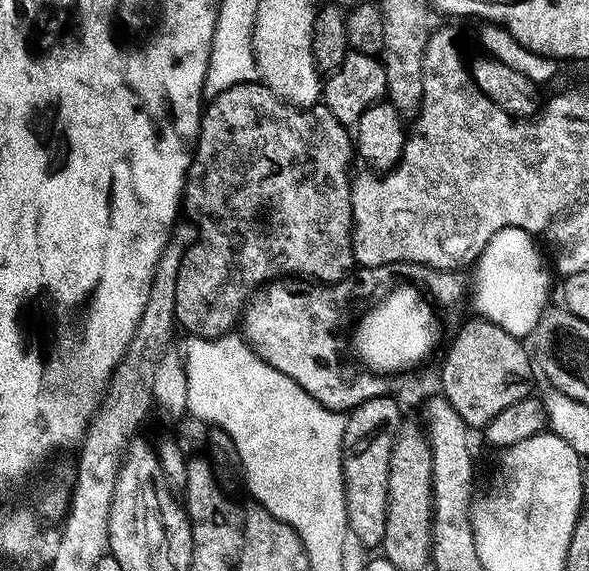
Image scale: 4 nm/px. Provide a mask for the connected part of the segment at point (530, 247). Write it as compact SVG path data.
M501 228L492 235L474 265L476 275L474 283L472 279L472 293L474 289L477 314L519 339L533 334L539 315L545 310L548 289L552 287L534 241L535 236L523 228Z

